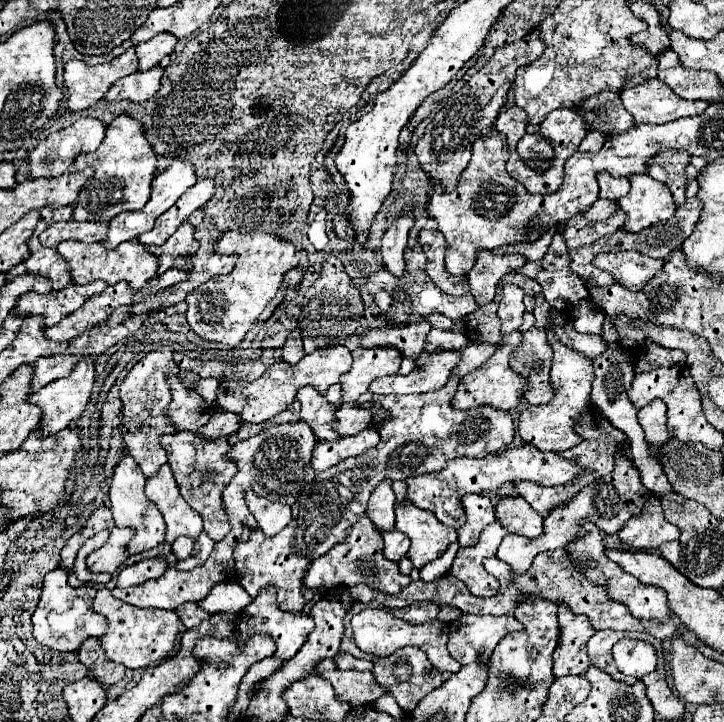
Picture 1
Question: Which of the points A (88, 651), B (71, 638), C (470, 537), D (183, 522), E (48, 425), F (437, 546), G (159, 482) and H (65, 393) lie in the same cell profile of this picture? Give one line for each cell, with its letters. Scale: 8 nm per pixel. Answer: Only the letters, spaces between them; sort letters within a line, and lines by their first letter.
A
B
C
D G
E H
F

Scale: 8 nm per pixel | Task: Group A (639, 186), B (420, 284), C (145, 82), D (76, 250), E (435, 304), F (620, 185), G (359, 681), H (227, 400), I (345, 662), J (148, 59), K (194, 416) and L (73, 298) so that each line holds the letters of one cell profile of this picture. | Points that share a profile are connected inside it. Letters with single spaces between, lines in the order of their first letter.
A
B E
C
D
F
G
H
I
J
K
L

